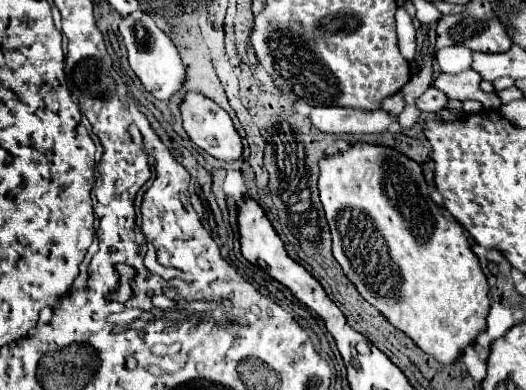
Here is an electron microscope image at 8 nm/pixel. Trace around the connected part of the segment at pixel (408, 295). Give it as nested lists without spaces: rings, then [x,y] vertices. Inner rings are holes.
[[[353,143],[347,151],[339,151],[335,155],[325,155],[319,159],[319,195],[321,195],[321,203],[323,203],[323,209],[325,209],[329,227],[331,227],[333,257],[337,259],[337,263],[341,265],[341,269],[345,271],[349,281],[357,287],[357,291],[373,307],[377,307],[389,319],[389,323],[393,327],[397,327],[399,331],[409,335],[425,353],[429,353],[431,357],[435,357],[441,363],[453,363],[463,353],[463,347],[471,345],[475,341],[475,337],[485,331],[485,317],[489,313],[489,303],[491,303],[489,301],[489,283],[487,283],[485,273],[481,271],[477,255],[471,251],[471,237],[467,237],[467,231],[457,221],[453,221],[451,215],[443,207],[439,207],[431,199],[429,185],[423,177],[421,165],[393,147],[381,147],[381,145],[373,145],[373,143]]]

